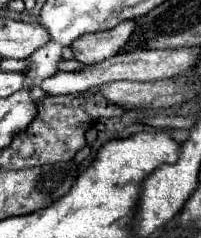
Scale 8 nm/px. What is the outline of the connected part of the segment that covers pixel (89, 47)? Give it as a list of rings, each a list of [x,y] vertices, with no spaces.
[[[128,20],[128,22],[120,22],[112,30],[104,30],[104,34],[102,32],[88,34],[84,38],[78,38],[72,44],[72,52],[76,60],[82,64],[88,64],[88,66],[98,64],[110,56],[116,56],[122,50],[122,46],[128,42],[134,28],[136,28],[136,22]]]

